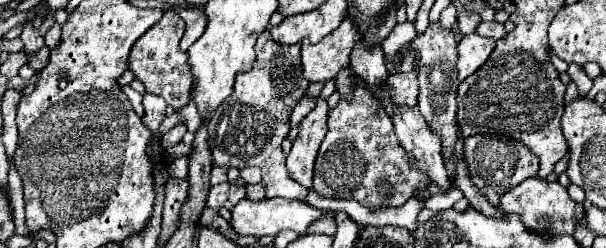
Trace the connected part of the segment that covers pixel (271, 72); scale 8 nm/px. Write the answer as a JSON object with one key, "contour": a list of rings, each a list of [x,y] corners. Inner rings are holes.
{"contour":[[[265,30],[255,44],[255,66],[249,72],[237,74],[233,94],[213,112],[213,118],[207,126],[213,166],[259,166],[266,198],[303,200],[309,192],[307,188],[289,178],[285,170],[285,154],[281,150],[281,142],[289,134],[291,110],[305,96],[309,86],[309,80],[303,78],[299,48],[301,44],[287,46],[273,42],[273,38],[269,38],[269,30]]]}

